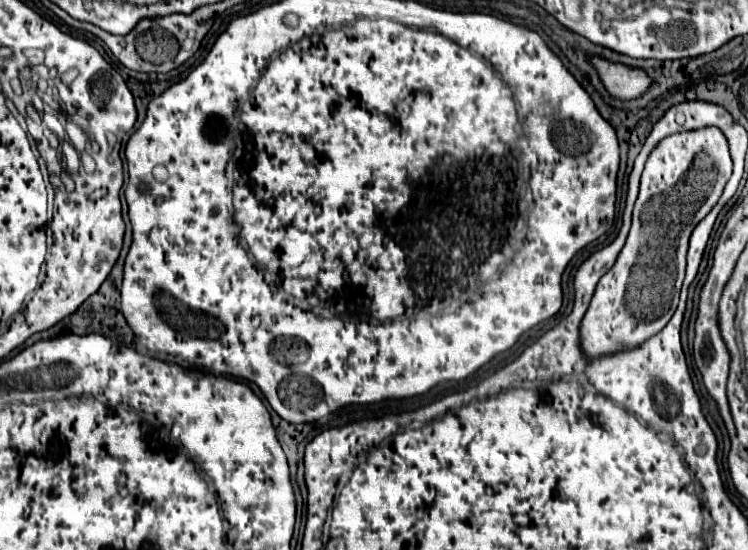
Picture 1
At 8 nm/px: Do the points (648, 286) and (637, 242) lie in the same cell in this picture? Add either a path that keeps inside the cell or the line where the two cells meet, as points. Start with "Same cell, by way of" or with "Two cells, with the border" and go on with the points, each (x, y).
Same cell, by way of (646, 257)

